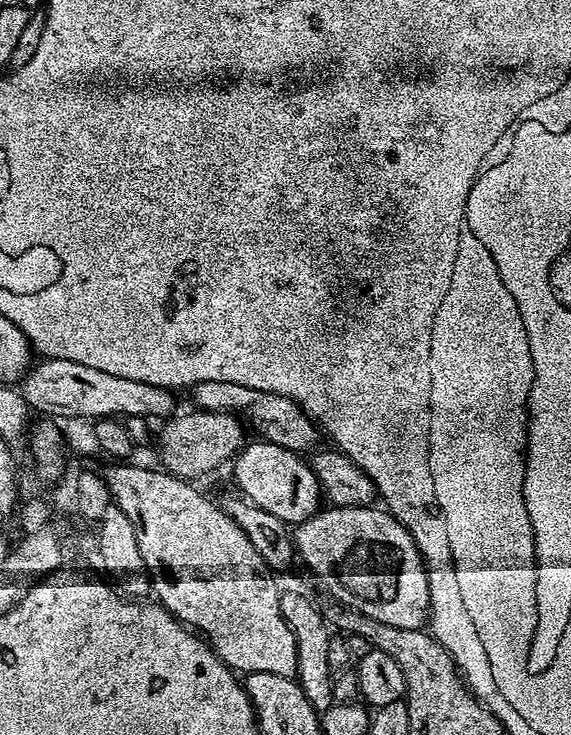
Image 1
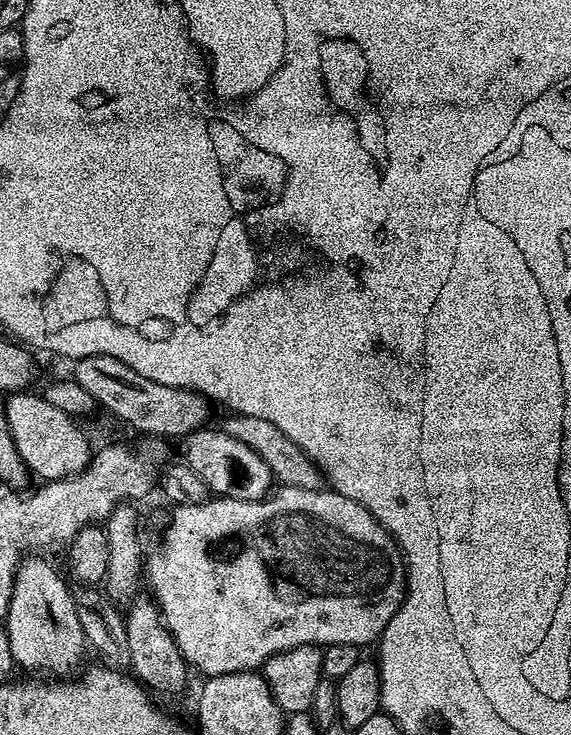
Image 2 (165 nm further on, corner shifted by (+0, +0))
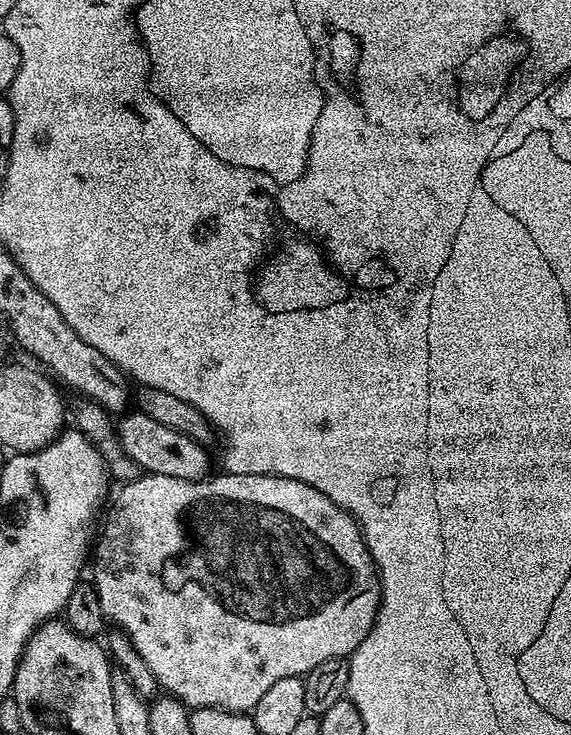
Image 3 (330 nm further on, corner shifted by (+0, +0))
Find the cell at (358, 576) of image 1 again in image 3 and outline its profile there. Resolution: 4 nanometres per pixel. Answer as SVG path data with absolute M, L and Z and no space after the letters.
M142 474L137 480L121 483L118 488L120 493L111 497L108 517L106 512L94 544L94 559L90 564L91 583L101 603L105 621L109 625L116 624L112 626L128 636L134 650L142 656L142 661L153 671L159 687L167 695L182 701L190 710L223 708L225 712L248 714L256 707L258 698L262 698L262 694L266 694L278 678L303 678L322 662L351 657L353 650L374 626L380 605L380 576L376 573L376 564L364 535L360 533L360 525L350 513L330 502L326 494L314 490L314 486L281 476L219 475L212 474L203 480L187 480Z

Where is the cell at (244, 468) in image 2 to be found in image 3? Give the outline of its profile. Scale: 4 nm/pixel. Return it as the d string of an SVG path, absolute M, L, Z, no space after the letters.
M139 410L125 411L119 420L115 425L115 432L120 440L120 448L145 473L187 480L203 480L209 475L208 467L212 464L211 458L208 457L209 449L203 444L194 442L194 438L186 438L186 434L170 430L162 426L162 422L154 422L154 418Z

